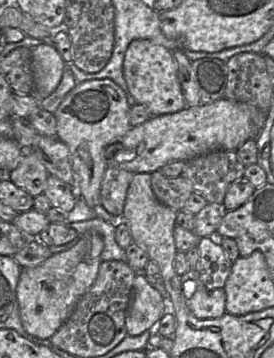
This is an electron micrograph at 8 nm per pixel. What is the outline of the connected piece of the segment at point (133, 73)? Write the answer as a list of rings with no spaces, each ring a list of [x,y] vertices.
[[[148,39],[133,40],[127,48],[124,77],[137,103],[145,105],[152,116],[178,112],[187,107],[172,51]]]

